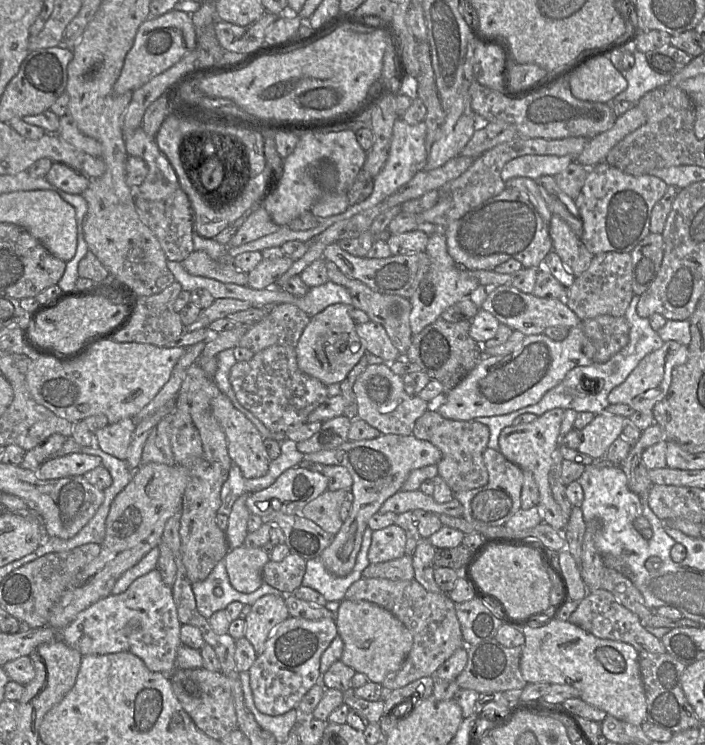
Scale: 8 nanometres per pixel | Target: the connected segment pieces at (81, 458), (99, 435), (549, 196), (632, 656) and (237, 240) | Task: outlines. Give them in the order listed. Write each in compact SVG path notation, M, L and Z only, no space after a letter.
M71 453L63 457L46 460L36 474L41 480L60 479L69 476L84 476L102 465L99 456L85 453Z
M122 419L99 429L94 433L98 447L117 459L125 461L136 425L135 419Z
M541 176L535 182L551 213L562 218L576 236L581 238L583 223L575 205L575 200L571 199L558 187L552 176Z
M559 619L542 627L525 627L522 633L525 642L522 646L520 671L527 683L571 685L579 691L579 697L583 701L619 720L636 726L641 726L646 721L646 697L640 673L639 652L632 645L597 638L568 620Z
M260 207L254 211L237 230L236 234L226 244L228 249L255 241L263 236L276 232L279 229L266 209Z

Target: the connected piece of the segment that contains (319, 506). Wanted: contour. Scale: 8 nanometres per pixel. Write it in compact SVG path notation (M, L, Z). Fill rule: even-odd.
M326 490L320 496L310 501L301 510L301 515L313 521L327 533L335 535L342 527L340 508L349 496L347 490Z

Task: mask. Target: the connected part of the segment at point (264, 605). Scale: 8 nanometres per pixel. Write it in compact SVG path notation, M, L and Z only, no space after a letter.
M268 594L251 606L250 613L244 618L244 636L257 655L263 652L265 642L273 630L289 617L285 596Z

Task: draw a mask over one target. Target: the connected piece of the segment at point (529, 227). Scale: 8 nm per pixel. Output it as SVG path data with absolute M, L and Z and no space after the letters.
M506 187L500 194L473 208L462 218L451 222L442 231L446 237L449 255L458 266L468 270L494 271L498 265L510 259L519 261L523 268L539 269L543 267L546 255L552 251L548 224L545 223L527 197L511 187Z

